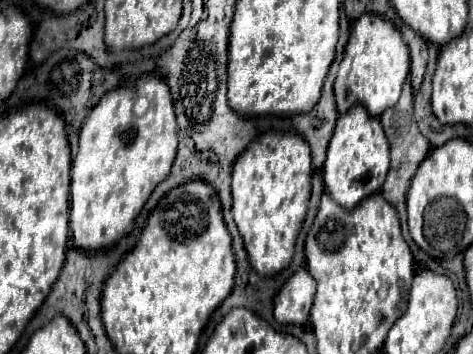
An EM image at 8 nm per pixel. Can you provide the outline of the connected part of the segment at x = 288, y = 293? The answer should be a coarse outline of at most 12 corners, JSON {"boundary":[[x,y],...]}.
{"boundary":[[299,268],[275,298],[281,324],[307,324],[315,280]]}

